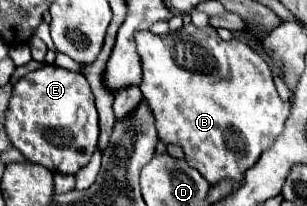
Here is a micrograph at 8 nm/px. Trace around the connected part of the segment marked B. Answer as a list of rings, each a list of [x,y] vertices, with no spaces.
[[[194,25],[182,27],[180,31],[164,37],[140,31],[136,33],[136,43],[144,65],[140,89],[152,107],[152,113],[156,113],[156,129],[160,139],[180,145],[188,165],[198,169],[210,183],[218,183],[228,177],[242,177],[244,171],[250,169],[282,135],[286,119],[290,117],[290,103],[280,99],[266,59],[252,51],[246,43],[222,41],[216,29],[208,33],[206,29],[196,29]]]

